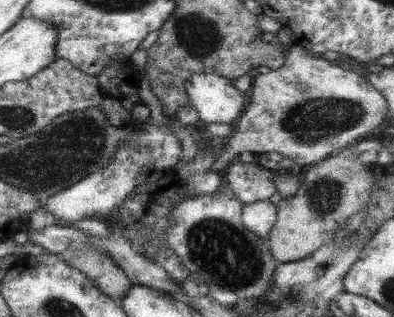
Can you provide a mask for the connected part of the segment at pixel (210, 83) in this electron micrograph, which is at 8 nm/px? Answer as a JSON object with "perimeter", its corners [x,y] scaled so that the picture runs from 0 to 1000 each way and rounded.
{"perimeter":[[[497,230],[467,262],[477,328],[490,338],[518,388],[586,391],[604,379],[629,328],[629,293],[604,284],[594,252],[558,243],[558,237],[528,237],[528,230]]]}

